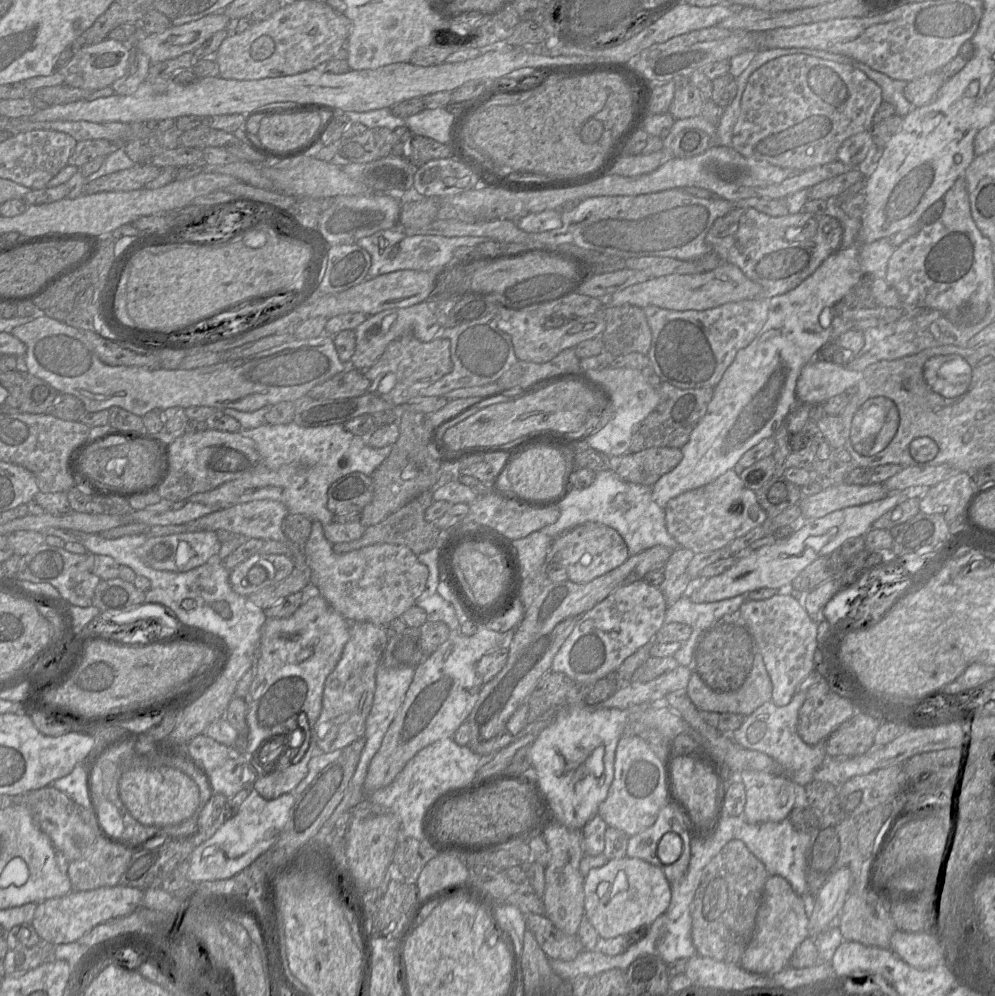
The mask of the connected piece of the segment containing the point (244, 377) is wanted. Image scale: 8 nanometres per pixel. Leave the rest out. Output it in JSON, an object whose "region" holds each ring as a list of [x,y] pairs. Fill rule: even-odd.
{"region":[[[48,316],[39,317],[17,328],[12,335],[26,346],[26,360],[23,362],[23,370],[44,380],[61,395],[74,395],[83,402],[87,412],[108,410],[113,406],[118,406],[140,417],[153,409],[166,410],[170,407],[186,409],[191,406],[208,406],[216,409],[252,412],[283,401],[296,402],[305,397],[314,386],[329,380],[349,366],[340,360],[333,336],[327,334],[302,340],[292,338],[282,345],[246,358],[222,361],[194,369],[178,368],[174,370],[105,364],[96,355],[92,345],[84,335],[84,331]]]}

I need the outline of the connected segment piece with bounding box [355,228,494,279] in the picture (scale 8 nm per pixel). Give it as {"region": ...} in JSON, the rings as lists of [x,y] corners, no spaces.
{"region":[[[389,228],[360,238],[355,244],[365,249],[371,256],[371,266],[366,279],[372,279],[386,273],[405,269],[436,272],[442,265],[454,259],[453,254],[458,247],[477,246],[486,241],[494,240],[477,236],[407,235],[401,228]]]}

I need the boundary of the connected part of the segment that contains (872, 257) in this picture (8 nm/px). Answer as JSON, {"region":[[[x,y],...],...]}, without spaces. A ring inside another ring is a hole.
{"region":[[[884,237],[859,246],[859,261],[862,272],[873,278],[885,279],[888,261],[895,248],[891,237]]]}

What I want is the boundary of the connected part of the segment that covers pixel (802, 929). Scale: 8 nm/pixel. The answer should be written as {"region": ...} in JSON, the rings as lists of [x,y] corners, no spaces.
{"region":[[[769,875],[757,911],[753,936],[739,965],[748,972],[765,976],[782,971],[789,965],[798,945],[809,937],[808,921],[804,900],[794,892],[790,883],[781,876]]]}

